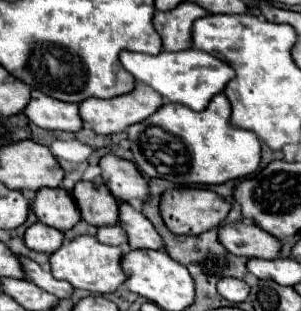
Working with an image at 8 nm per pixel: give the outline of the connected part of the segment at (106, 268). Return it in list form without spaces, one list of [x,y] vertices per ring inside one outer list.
[[[80,235],[74,241],[64,241],[64,245],[50,255],[50,267],[56,279],[70,281],[76,289],[86,289],[104,295],[114,293],[126,281],[126,273],[122,269],[122,255],[122,247],[110,247],[100,243],[96,237]]]

